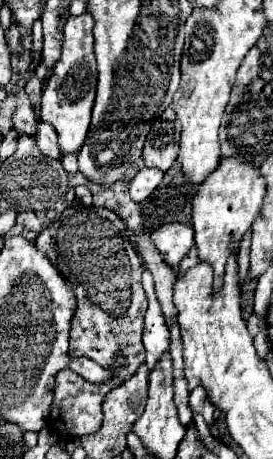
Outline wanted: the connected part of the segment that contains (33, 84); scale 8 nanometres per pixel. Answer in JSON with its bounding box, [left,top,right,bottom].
[26,71,42,111]

